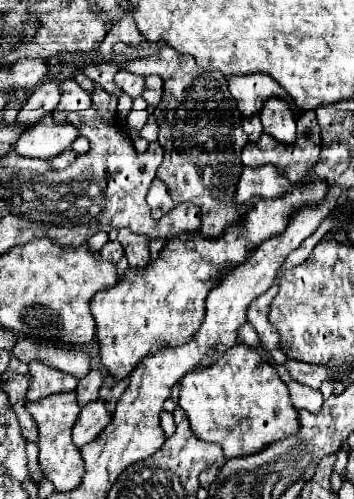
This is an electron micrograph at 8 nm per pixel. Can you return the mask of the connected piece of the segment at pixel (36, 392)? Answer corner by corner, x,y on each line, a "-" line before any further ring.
29,362
29,374
33,376
33,384
27,392
27,400
41,400
45,396
75,390
79,380
71,374
65,374
61,370
49,368
43,362

